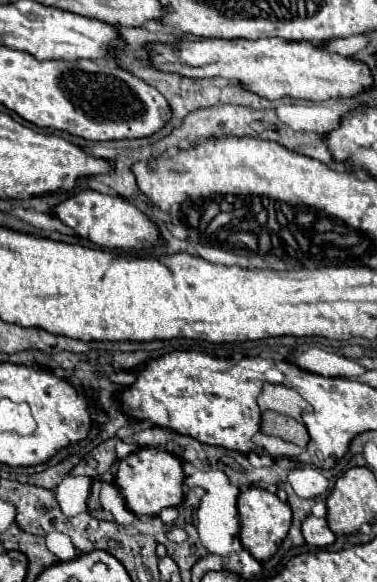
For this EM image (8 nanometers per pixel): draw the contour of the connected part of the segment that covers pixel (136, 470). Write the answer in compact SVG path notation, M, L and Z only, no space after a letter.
M140 447L138 451L130 453L128 457L118 461L118 471L114 475L114 485L118 493L122 495L126 507L134 515L158 515L160 509L164 507L174 507L182 503L184 491L184 471L182 471L182 461L168 453L166 449L156 449L156 447Z

